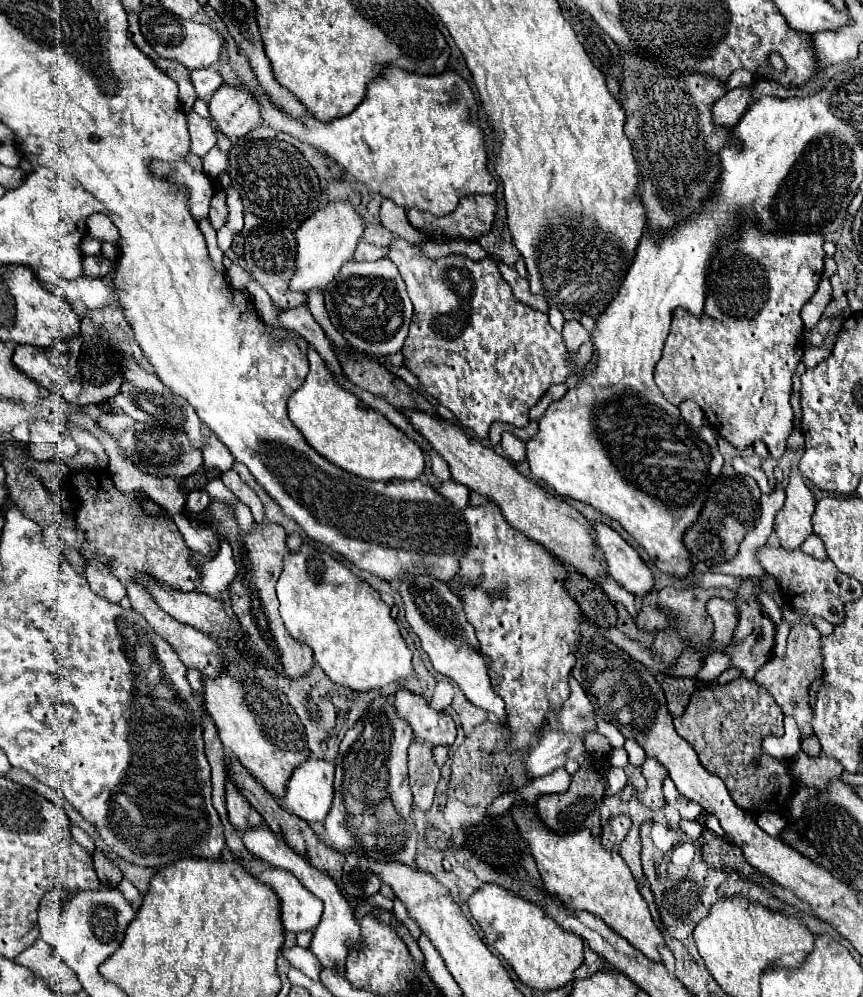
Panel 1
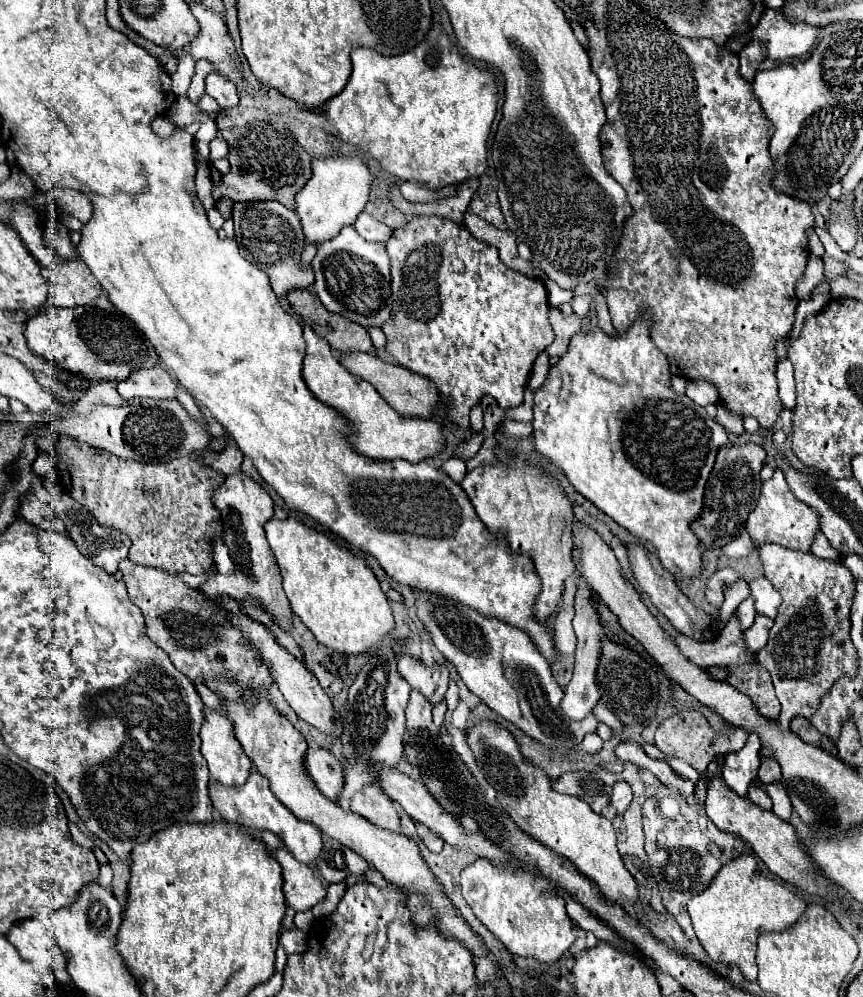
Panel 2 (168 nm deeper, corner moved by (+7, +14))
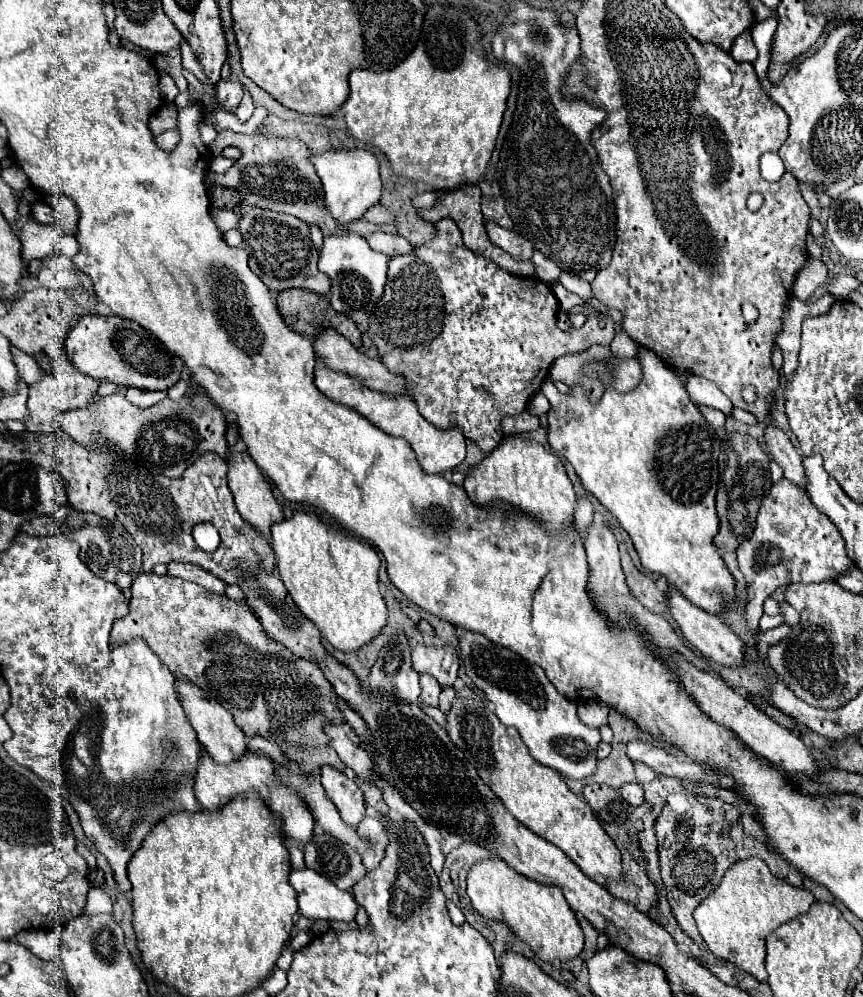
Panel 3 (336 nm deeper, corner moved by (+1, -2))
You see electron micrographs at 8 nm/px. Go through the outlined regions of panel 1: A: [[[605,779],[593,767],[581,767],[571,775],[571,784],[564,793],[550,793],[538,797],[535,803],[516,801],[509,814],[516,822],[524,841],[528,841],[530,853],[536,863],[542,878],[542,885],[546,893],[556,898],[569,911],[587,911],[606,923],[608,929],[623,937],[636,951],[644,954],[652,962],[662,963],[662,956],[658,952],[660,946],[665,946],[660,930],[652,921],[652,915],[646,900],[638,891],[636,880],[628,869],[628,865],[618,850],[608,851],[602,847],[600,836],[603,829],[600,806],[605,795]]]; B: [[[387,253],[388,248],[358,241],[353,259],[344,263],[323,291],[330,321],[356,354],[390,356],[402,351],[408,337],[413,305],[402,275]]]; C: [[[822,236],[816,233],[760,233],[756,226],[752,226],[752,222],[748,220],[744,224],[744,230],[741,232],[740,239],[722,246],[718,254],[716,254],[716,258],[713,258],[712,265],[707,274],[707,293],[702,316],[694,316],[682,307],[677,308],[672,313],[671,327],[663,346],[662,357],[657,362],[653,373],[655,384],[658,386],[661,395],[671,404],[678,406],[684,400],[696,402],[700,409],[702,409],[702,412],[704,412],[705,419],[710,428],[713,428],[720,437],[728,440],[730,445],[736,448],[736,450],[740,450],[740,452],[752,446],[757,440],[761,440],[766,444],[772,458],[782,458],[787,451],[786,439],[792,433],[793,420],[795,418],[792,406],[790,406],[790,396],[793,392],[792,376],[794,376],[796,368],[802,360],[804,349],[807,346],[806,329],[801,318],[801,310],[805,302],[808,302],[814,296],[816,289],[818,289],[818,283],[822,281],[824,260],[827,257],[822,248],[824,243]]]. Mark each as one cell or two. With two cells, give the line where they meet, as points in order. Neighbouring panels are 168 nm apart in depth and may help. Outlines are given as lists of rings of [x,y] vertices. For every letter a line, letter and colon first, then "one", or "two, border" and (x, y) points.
A: two, border (535, 803), (539, 821), (559, 835), (585, 828), (594, 837), (598, 837)
B: two, border (386, 257), (380, 257), (371, 261), (356, 261), (353, 259)
C: one

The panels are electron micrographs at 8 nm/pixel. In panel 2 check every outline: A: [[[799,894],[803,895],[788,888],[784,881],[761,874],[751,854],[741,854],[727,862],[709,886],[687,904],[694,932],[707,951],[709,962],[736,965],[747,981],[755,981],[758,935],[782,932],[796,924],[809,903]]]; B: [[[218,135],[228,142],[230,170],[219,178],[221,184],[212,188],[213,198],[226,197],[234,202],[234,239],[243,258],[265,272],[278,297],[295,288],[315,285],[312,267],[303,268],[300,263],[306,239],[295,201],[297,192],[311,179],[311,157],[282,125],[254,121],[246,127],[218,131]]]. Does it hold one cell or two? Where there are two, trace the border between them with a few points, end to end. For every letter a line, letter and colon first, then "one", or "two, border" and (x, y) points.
A: one
B: two, border (234, 202), (276, 199), (285, 206), (295, 209)

